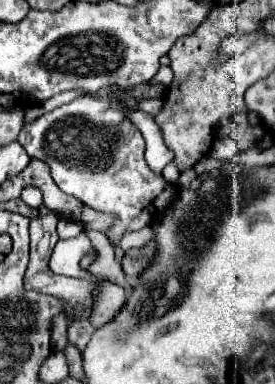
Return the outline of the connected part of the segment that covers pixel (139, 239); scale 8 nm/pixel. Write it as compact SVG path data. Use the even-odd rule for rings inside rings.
M145 227L145 229L139 229L139 231L129 231L127 235L123 235L123 239L119 239L117 245L119 245L123 251L127 251L127 249L131 249L131 247L141 247L141 245L145 245L151 237L153 237L153 233Z

